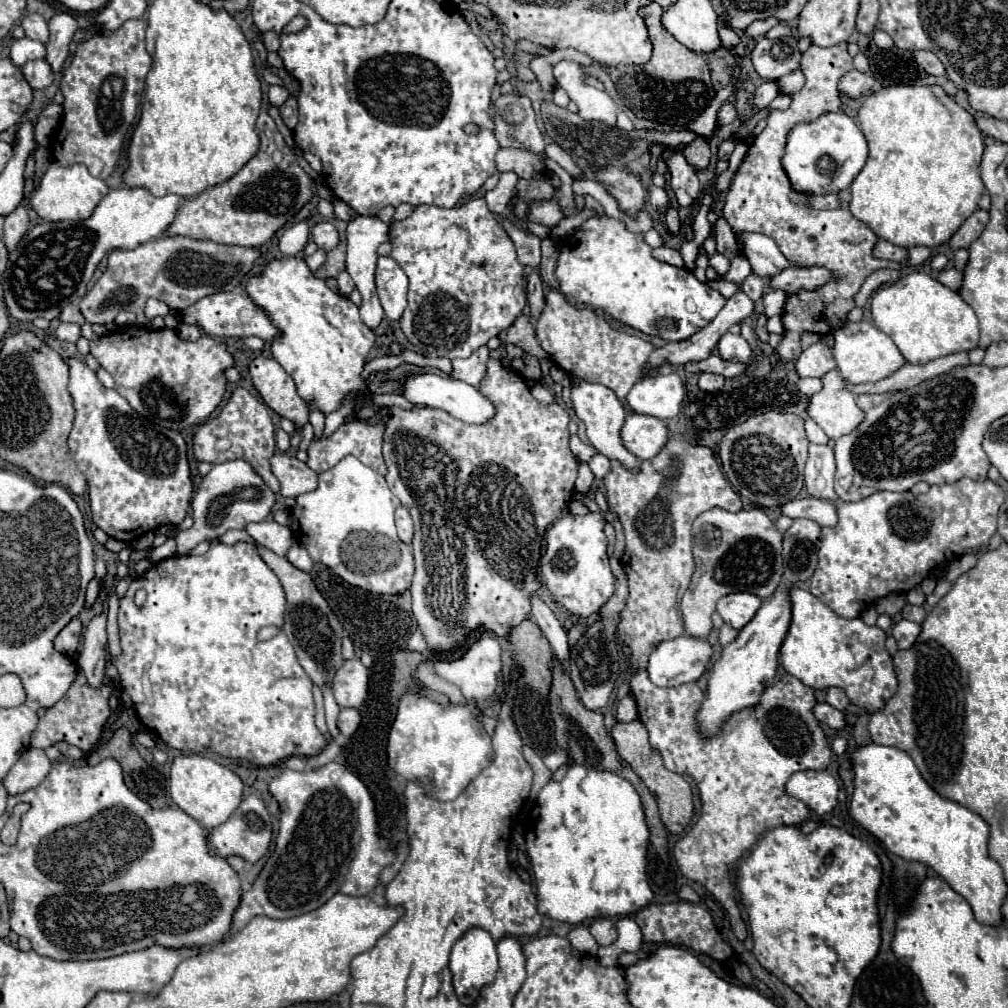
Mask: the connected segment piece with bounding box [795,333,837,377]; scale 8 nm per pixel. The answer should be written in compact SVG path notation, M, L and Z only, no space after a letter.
M829 333L827 335L819 335L819 337L821 339L815 345L807 347L801 353L801 357L795 361L795 369L797 369L799 377L821 377L823 373L827 373L827 369L835 369L837 367L835 359L831 355L831 349L823 343L823 339L829 337Z

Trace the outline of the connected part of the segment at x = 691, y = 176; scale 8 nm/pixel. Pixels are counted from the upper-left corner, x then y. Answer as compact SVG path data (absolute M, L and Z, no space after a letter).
M679 143L675 149L665 147L661 155L669 167L669 173L671 173L669 183L671 183L675 197L677 197L677 203L681 207L689 207L701 195L701 185L697 179L697 171L683 157L683 149L685 149L685 145Z

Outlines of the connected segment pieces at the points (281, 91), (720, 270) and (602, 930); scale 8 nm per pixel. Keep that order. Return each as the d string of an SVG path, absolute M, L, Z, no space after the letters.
M271 87L271 89L269 89L269 101L271 101L275 107L281 107L287 99L289 99L289 91L287 91L285 87Z
M715 253L713 257L709 257L709 265L717 271L719 277L723 277L729 271L729 259L723 257L723 255L719 255L719 253Z
M595 919L591 925L589 925L589 931L591 935L597 939L599 945L611 945L615 939L617 939L617 929L613 919Z

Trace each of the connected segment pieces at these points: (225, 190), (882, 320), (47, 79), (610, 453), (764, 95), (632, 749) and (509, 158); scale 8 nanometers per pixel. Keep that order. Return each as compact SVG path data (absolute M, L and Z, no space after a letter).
M265 109L257 119L257 133L261 139L257 155L225 183L207 187L201 195L185 199L175 225L169 229L171 235L187 235L223 245L261 247L311 199L309 175L301 169Z
M913 271L893 285L879 287L871 297L871 317L875 327L889 335L905 361L913 365L925 365L957 351L971 351L979 341L975 311L955 291L923 271Z
M39 59L39 61L27 61L23 65L23 75L27 79L27 83L33 87L33 89L45 89L53 83L53 69L51 65L45 61L45 59Z
M579 381L579 383L571 383L571 403L573 403L573 411L575 415L585 423L587 427L587 437L591 441L591 445L603 453L609 459L617 459L623 465L627 465L627 469L639 469L639 459L629 453L619 437L619 429L623 427L625 421L625 407L621 405L621 401L617 399L617 395L601 385L601 383L589 383L589 381Z
M763 81L763 83L755 89L755 105L757 105L759 109L765 109L777 95L779 95L779 85L777 85L777 81Z
M635 719L631 723L615 723L611 727L611 737L617 747L619 757L633 767L633 771L643 779L647 789L655 795L657 805L659 805L659 813L661 813L661 821L665 823L667 831L683 833L683 829L689 825L689 821L693 817L693 795L691 795L689 783L679 773L673 773L663 767L659 753L649 745L647 729L639 719Z
M501 147L495 155L497 171L515 171L519 177L531 179L535 171L545 171L545 165L535 157L533 153L525 149L513 149L513 147Z

